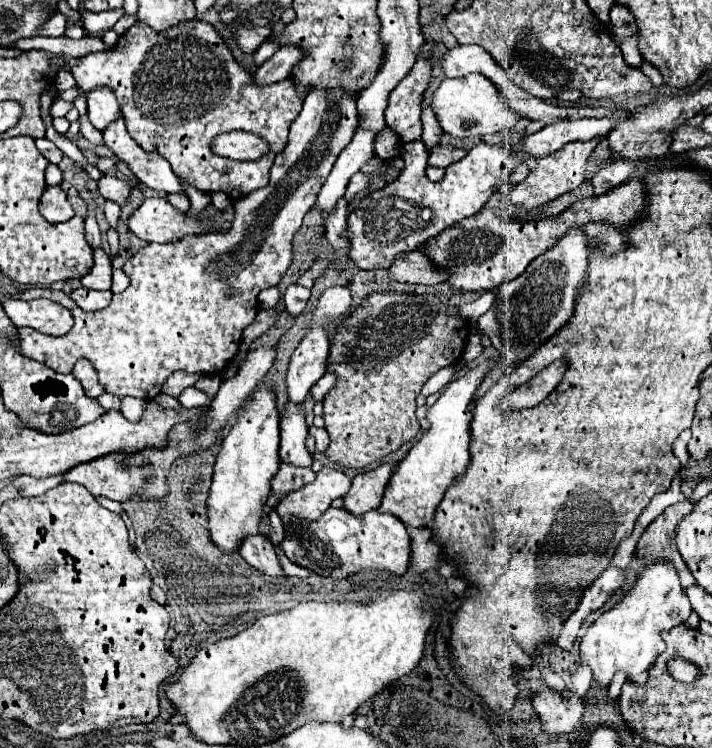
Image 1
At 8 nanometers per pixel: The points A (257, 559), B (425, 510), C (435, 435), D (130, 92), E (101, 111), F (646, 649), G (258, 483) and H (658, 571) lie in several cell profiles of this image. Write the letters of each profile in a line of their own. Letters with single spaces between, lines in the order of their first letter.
A
B C
D
E
F H
G

